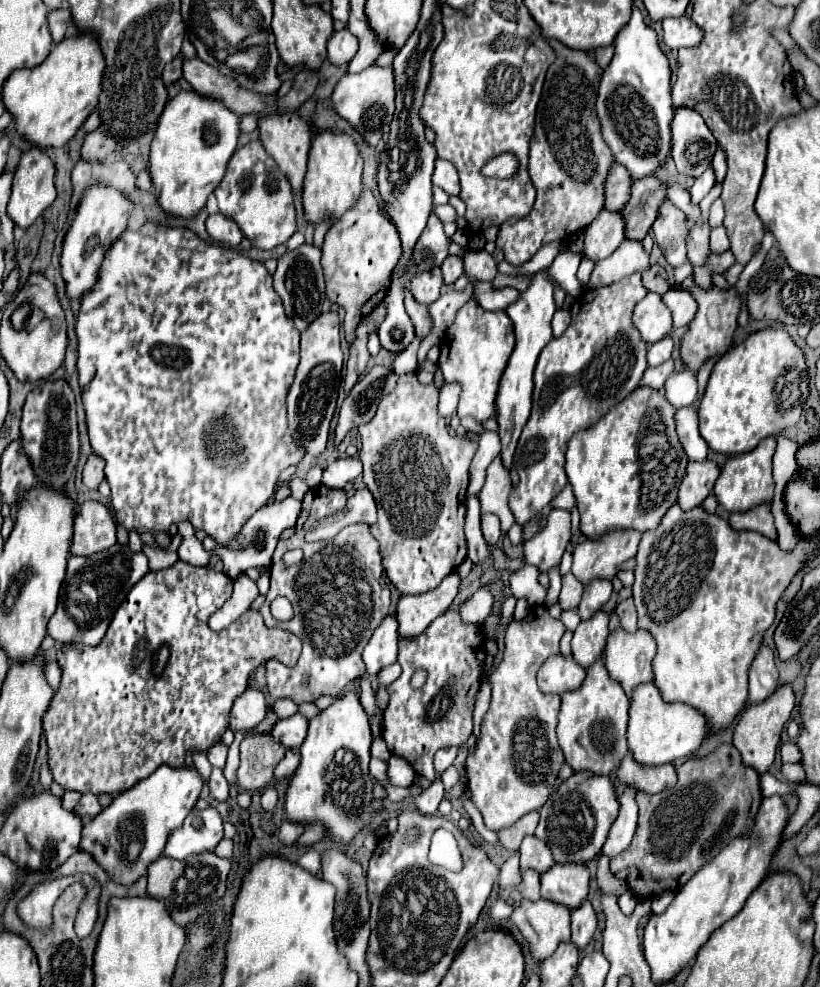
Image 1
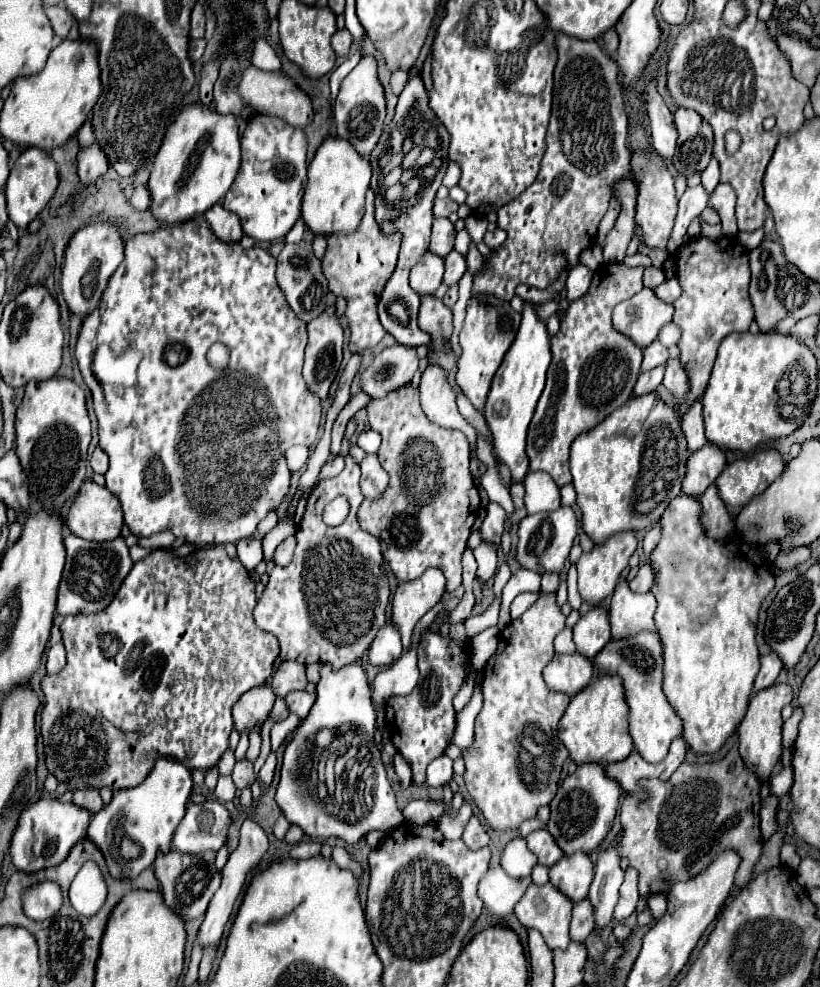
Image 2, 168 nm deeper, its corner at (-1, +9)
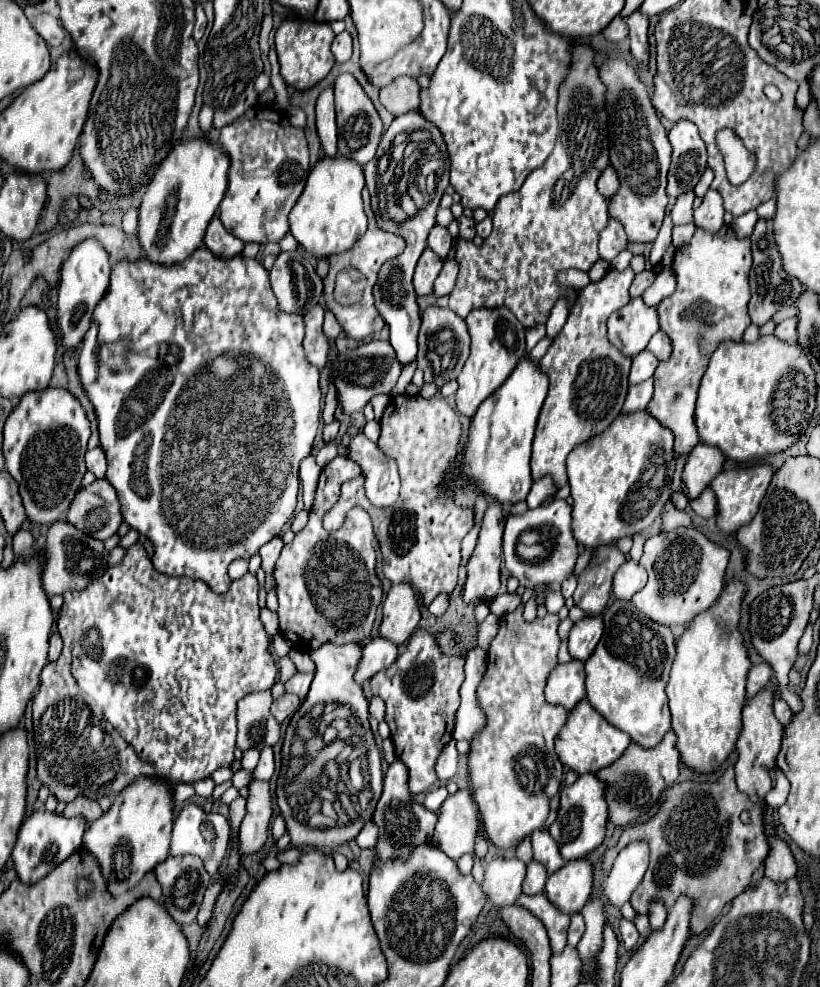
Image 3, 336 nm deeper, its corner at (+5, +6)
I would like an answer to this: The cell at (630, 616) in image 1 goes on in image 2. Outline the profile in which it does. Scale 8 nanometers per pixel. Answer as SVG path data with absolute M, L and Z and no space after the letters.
M645 561L645 565L641 565L639 571L637 571L637 575L633 577L631 589L633 589L633 591L639 591L639 593L645 593L645 591L649 591L653 585L655 585L655 573L653 573L651 563Z

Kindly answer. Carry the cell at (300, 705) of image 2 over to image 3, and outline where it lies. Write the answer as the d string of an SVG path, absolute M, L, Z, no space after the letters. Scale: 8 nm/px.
M295 674L287 684L285 684L285 692L287 694L295 694L299 696L301 700L305 700L307 692L309 692L309 686L311 686L311 680L313 680L313 674Z

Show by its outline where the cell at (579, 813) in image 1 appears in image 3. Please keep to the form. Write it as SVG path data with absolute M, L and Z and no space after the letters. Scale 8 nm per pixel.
M581 774L575 784L561 788L561 800L557 810L557 820L551 824L549 834L557 842L563 860L585 858L593 852L605 838L605 826L609 818L609 806L605 800L607 786L595 774Z

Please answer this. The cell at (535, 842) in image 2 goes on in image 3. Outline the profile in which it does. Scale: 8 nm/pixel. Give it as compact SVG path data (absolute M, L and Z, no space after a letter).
M535 830L531 834L531 842L533 842L533 860L541 862L549 874L565 864L565 860L557 850L557 842L551 838L547 830Z

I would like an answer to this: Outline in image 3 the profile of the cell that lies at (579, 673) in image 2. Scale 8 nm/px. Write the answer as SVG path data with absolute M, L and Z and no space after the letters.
M571 660L567 664L557 664L549 674L545 686L545 698L551 704L559 704L571 710L579 700L585 698L585 670L583 662Z

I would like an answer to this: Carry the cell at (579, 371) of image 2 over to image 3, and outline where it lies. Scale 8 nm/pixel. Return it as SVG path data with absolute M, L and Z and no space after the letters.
M625 268L625 270L609 270L599 282L589 282L585 288L581 288L575 306L571 308L571 314L567 318L567 324L563 326L563 330L555 336L551 348L547 350L547 354L541 358L539 366L543 368L543 372L549 376L549 394L543 402L543 408L539 412L539 420L537 420L537 430L535 430L535 438L533 438L533 454L531 454L531 474L533 480L539 480L541 476L549 474L555 482L557 488L561 488L563 484L567 484L567 474L565 474L565 460L569 456L569 452L589 440L591 436L601 434L619 414L621 414L621 406L625 402L627 396L627 376L629 376L629 368L631 368L631 358L621 354L607 338L607 318L613 310L625 306L631 296L629 296L629 286L633 282L633 270Z

